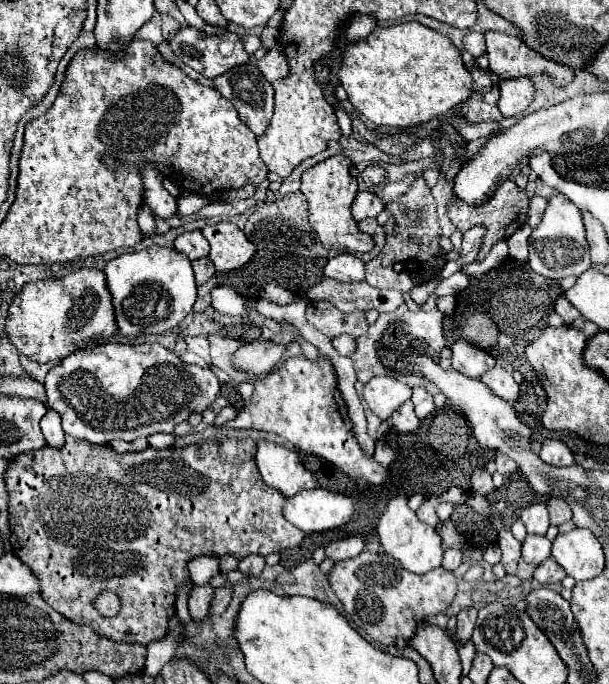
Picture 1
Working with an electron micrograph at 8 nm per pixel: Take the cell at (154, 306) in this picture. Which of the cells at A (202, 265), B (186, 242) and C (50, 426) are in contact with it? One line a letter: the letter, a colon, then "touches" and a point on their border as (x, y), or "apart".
A: touches (193, 272)
B: touches (182, 253)
C: apart

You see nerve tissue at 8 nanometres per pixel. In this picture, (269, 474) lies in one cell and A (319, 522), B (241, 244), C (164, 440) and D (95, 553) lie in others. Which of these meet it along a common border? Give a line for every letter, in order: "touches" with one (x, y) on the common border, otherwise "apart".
A: touches (302, 490)
B: apart
C: apart
D: touches (261, 475)

